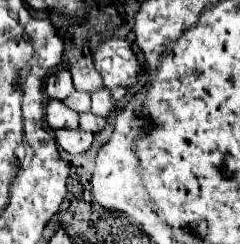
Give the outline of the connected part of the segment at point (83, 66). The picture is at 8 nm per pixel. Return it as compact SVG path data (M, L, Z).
M83 57L75 65L71 65L69 71L73 75L73 85L77 91L95 93L95 89L103 89L103 79L99 77L97 69L93 67L91 57Z

